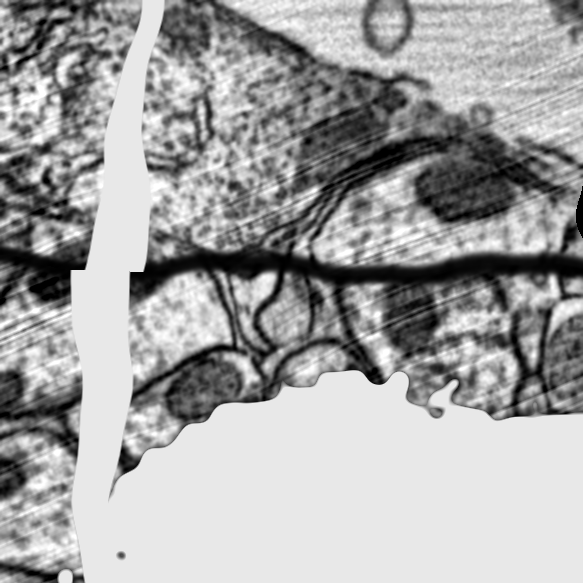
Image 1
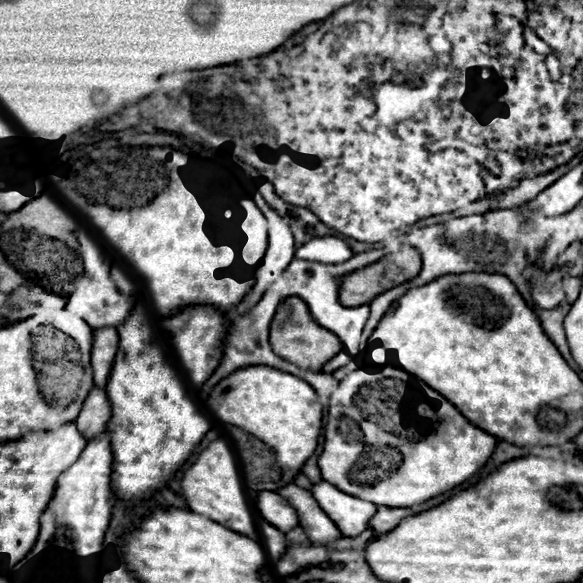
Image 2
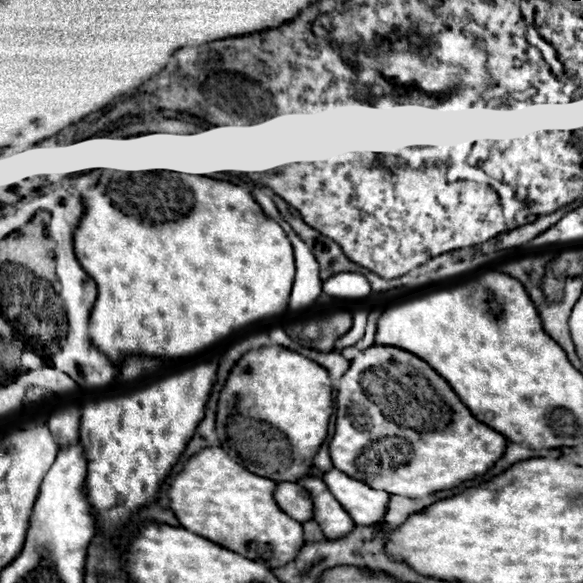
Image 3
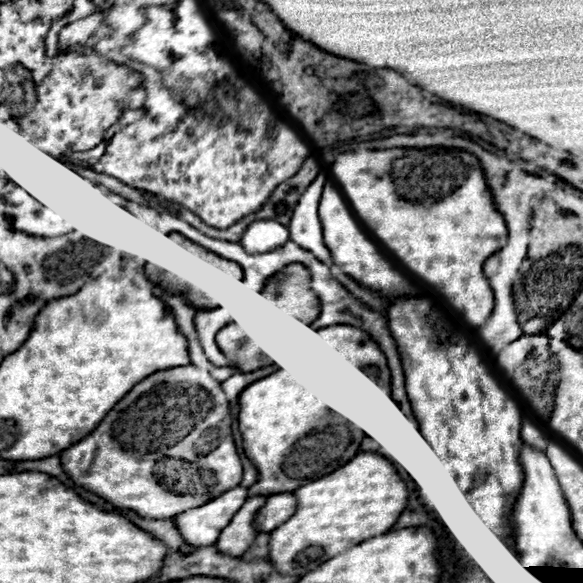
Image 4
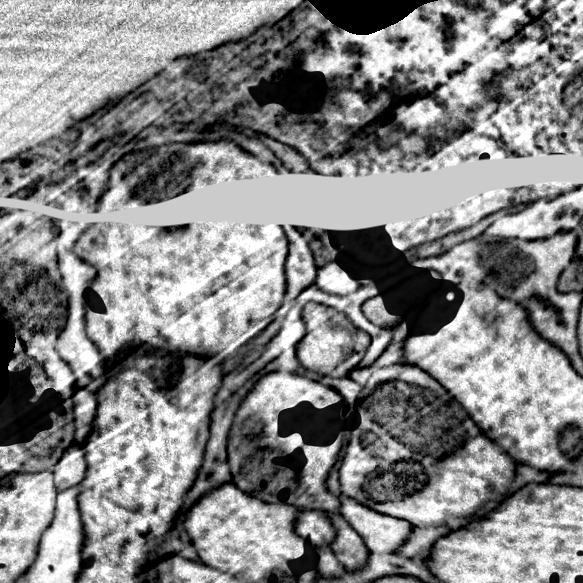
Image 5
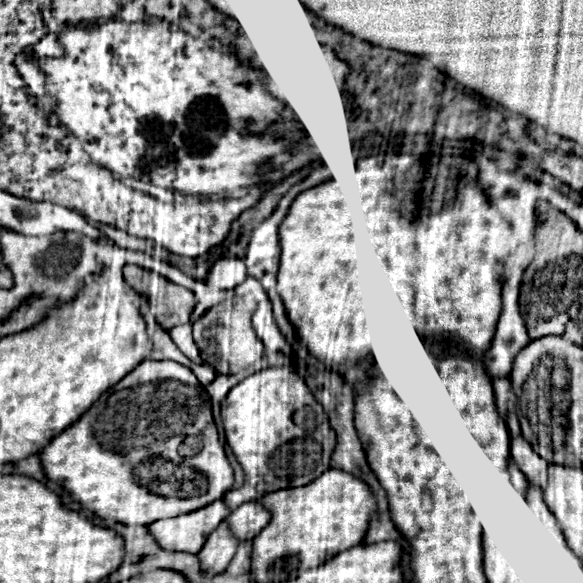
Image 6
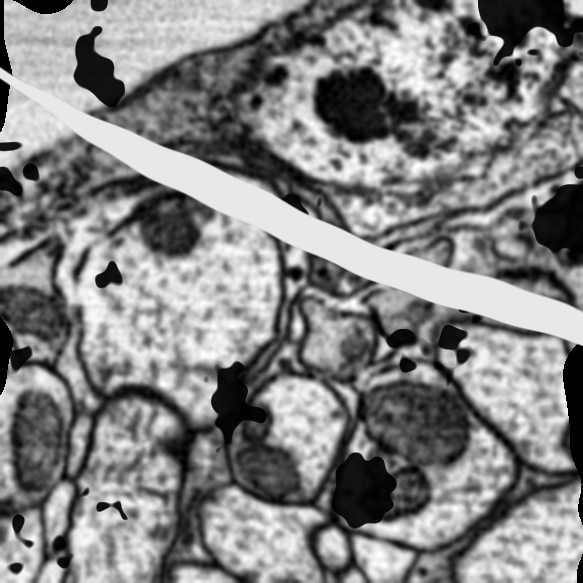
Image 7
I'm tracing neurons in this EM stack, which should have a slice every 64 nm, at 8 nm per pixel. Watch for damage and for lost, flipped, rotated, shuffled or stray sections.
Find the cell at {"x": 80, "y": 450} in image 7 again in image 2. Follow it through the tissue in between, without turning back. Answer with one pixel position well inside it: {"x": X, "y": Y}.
{"x": 105, "y": 340}

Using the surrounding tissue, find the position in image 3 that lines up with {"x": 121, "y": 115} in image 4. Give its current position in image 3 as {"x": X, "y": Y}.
{"x": 494, "y": 174}

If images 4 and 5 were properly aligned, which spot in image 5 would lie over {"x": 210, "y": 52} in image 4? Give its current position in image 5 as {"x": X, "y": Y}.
{"x": 414, "y": 70}

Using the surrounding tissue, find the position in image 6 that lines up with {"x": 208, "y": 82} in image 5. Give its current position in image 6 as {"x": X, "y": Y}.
{"x": 392, "y": 85}

